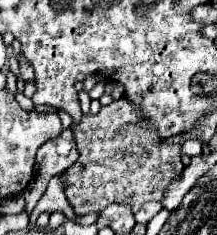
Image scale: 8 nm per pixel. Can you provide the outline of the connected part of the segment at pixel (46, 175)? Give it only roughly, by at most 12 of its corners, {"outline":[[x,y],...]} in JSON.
{"outline":[[72,129],[44,143],[32,185],[22,193],[28,213],[54,175],[80,157]]}

